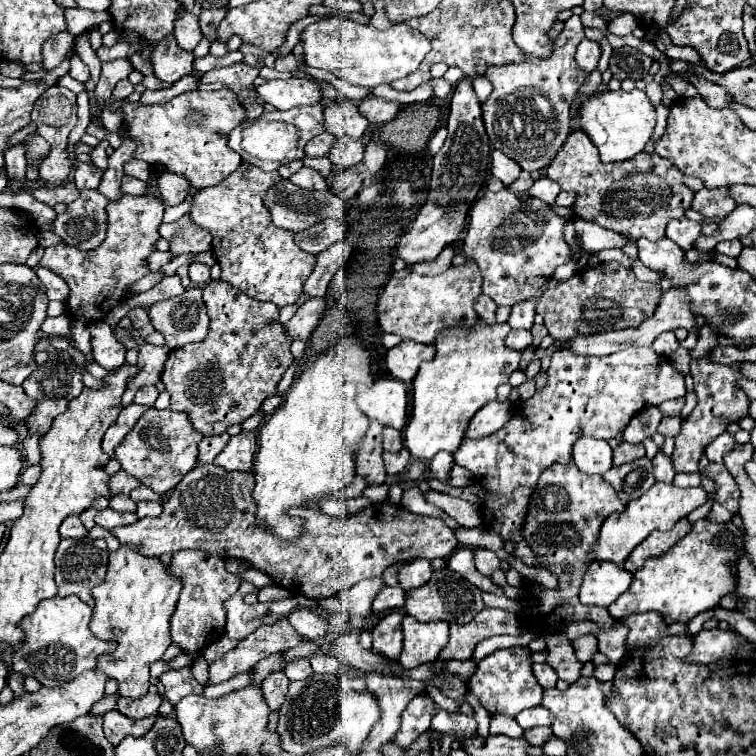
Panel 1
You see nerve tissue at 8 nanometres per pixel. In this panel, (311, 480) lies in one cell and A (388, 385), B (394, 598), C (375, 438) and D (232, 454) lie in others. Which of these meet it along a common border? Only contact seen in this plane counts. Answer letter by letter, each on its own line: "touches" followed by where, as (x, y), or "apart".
A: touches (359, 408)
B: apart
C: touches (355, 459)
D: touches (255, 451)

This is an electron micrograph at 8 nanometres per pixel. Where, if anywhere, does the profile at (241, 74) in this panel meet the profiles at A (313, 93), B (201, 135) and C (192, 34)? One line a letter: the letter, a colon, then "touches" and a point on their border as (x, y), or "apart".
A: touches (258, 96)
B: touches (238, 101)
C: apart

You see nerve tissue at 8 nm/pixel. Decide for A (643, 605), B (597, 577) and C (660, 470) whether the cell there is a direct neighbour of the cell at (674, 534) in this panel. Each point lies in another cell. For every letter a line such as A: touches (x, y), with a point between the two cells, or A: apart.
A: touches (665, 551)
B: touches (627, 570)
C: apart

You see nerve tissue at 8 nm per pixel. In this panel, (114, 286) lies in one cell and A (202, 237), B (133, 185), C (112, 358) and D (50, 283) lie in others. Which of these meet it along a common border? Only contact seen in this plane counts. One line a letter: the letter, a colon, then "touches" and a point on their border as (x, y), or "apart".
A: touches (158, 230)
B: touches (134, 195)
C: touches (94, 321)
D: touches (60, 277)

